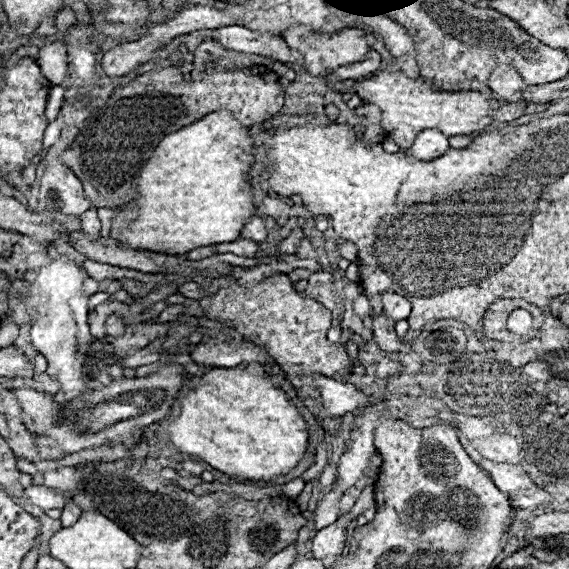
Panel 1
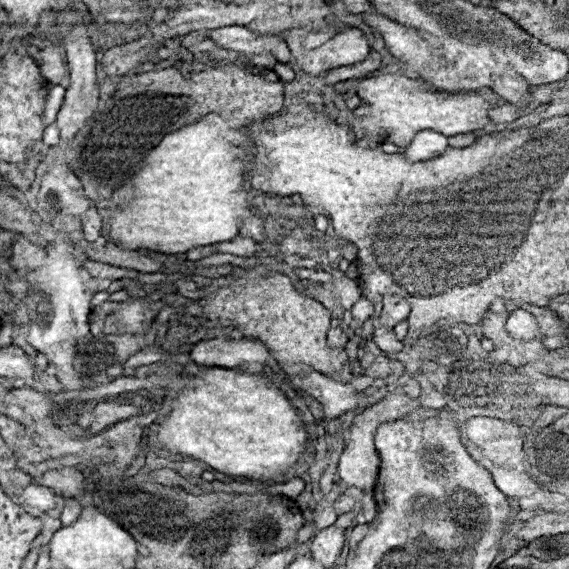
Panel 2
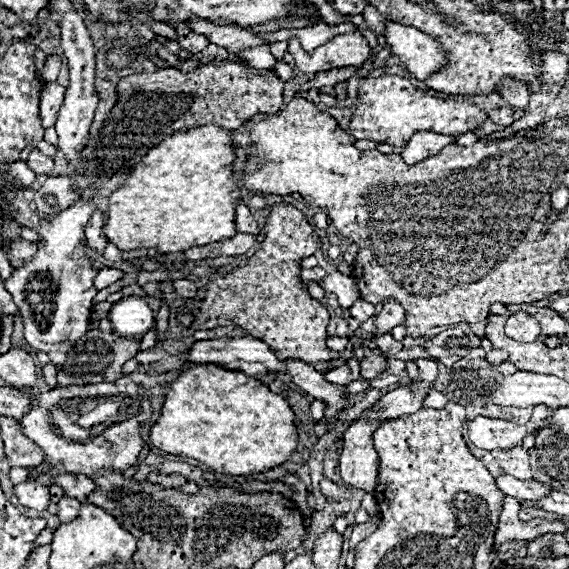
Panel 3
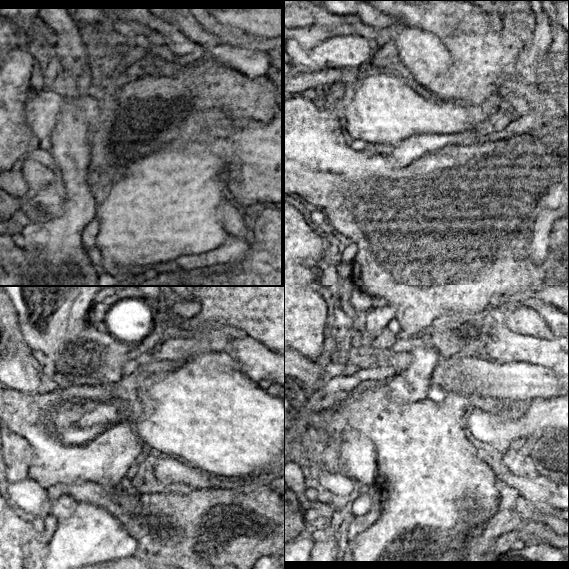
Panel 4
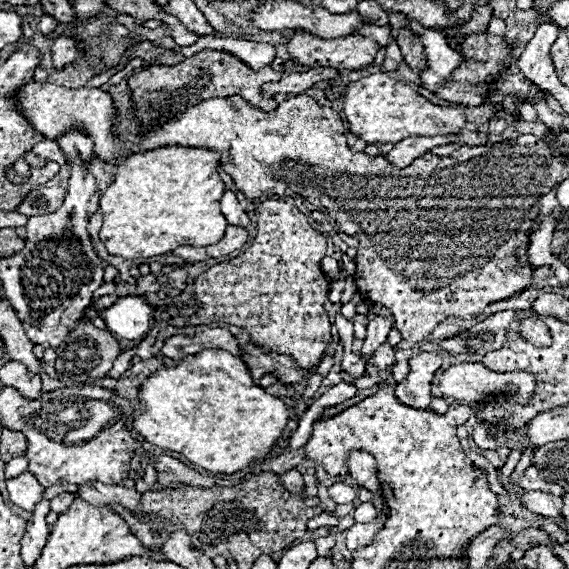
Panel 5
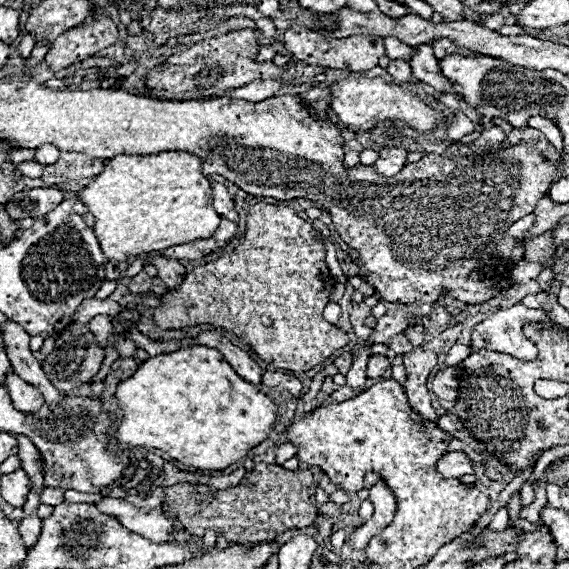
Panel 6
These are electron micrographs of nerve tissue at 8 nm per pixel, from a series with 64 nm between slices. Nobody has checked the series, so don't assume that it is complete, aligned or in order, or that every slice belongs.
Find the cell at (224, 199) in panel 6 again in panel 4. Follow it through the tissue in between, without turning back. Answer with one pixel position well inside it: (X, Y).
(235, 224)

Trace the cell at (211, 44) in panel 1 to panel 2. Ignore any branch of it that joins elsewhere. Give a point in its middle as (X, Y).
(205, 46)

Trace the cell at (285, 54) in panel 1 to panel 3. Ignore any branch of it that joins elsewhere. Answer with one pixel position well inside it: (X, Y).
(234, 40)

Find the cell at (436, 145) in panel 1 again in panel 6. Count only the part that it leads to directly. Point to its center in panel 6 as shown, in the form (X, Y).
(392, 161)

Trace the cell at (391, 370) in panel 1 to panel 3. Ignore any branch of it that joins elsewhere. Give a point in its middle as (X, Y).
(371, 367)

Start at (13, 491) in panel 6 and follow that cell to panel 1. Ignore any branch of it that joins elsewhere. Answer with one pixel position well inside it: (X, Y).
(48, 498)

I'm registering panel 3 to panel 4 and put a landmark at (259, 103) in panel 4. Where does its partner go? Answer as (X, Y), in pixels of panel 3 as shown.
(263, 95)

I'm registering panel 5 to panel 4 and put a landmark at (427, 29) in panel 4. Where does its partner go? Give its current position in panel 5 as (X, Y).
(429, 29)

